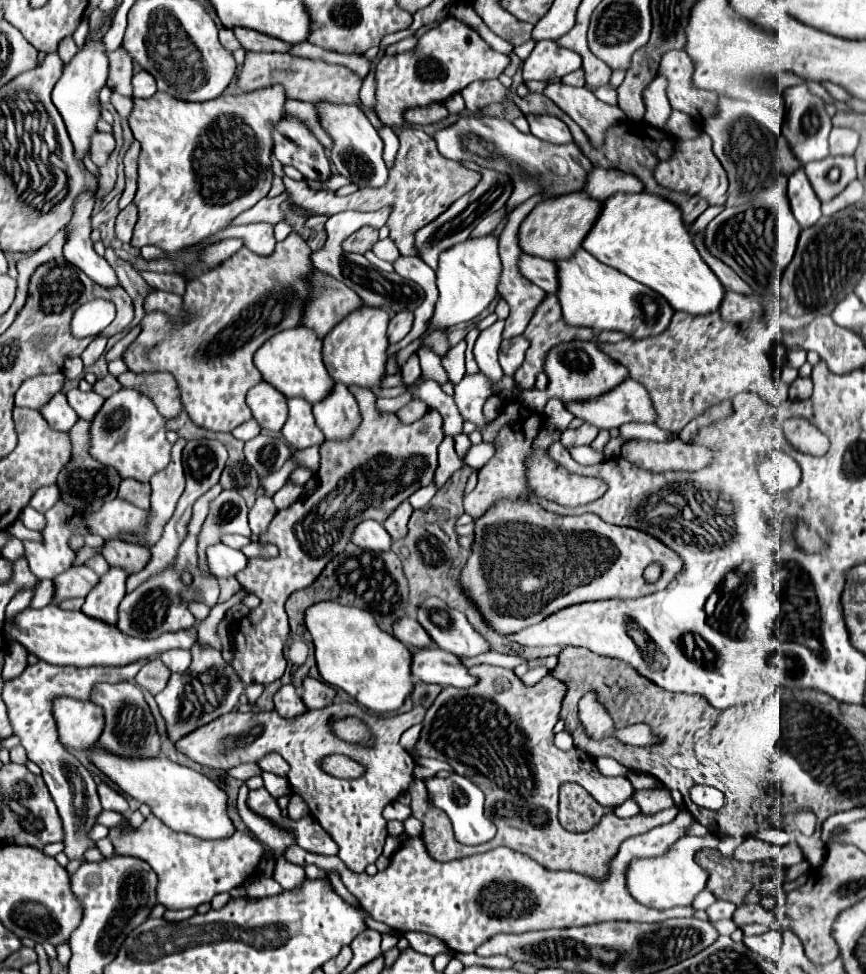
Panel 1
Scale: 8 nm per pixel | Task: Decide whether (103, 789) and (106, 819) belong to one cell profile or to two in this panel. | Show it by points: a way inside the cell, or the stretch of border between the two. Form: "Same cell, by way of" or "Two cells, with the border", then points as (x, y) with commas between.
Two cells, with the border (103, 809), (107, 811), (118, 812), (126, 816)

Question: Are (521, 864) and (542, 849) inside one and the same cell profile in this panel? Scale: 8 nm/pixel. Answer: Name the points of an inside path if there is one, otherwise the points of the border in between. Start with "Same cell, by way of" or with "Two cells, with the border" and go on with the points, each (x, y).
Two cells, with the border (484, 853), (494, 848), (505, 846), (530, 856), (531, 859), (536, 860), (538, 864), (541, 864), (548, 870), (573, 870), (575, 872)

